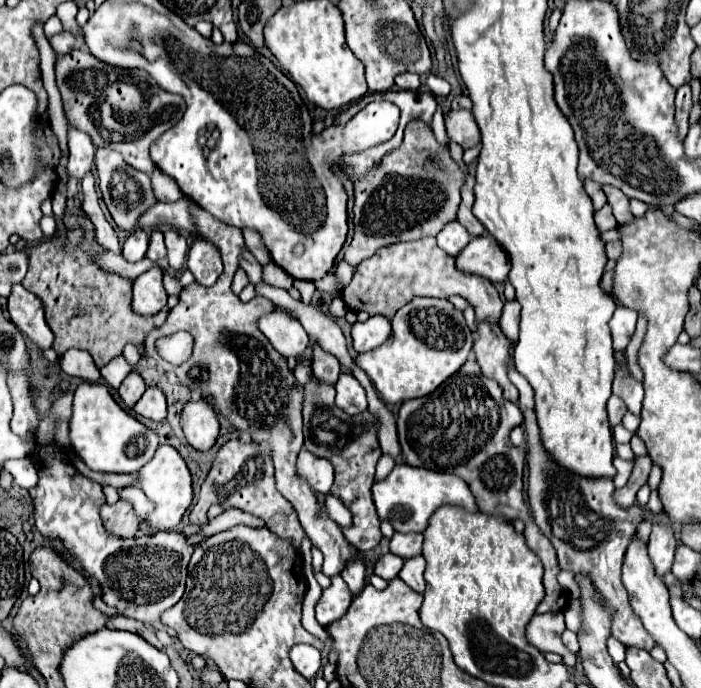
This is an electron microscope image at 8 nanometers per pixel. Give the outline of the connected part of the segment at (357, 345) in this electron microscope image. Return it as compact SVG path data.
M384 315L370 317L364 323L354 323L352 327L352 339L354 339L354 349L358 353L372 351L380 347L386 339L390 337L390 321Z

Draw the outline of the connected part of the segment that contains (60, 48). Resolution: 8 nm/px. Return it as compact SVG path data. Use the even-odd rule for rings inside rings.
M66 31L52 35L48 41L50 41L50 45L54 47L56 55L66 55L68 51L80 49L80 47L84 45L84 37L82 37L82 33L78 33L78 35L74 37L72 33L66 33Z

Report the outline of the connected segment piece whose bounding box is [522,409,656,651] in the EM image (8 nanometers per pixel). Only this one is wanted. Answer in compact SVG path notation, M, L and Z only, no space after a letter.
M522 409L524 413L524 435L526 435L526 445L528 445L528 501L530 501L530 511L534 517L534 523L540 527L540 531L552 541L556 555L558 555L558 563L562 569L570 569L574 573L584 571L590 581L594 583L594 587L602 593L602 597L606 599L606 603L610 603L612 607L612 637L616 637L622 645L626 647L638 647L644 651L652 651L652 647L656 643L652 643L648 631L644 631L640 619L636 619L630 603L628 603L628 593L620 581L620 567L624 561L624 551L632 539L632 535L638 529L638 523L642 519L646 519L646 515L640 511L638 505L632 505L628 509L620 507L614 503L612 499L612 479L590 479L590 477L582 477L576 475L572 471L568 471L566 467L558 465L548 451L544 449L542 441L540 441L540 427L536 421L536 413L534 409Z

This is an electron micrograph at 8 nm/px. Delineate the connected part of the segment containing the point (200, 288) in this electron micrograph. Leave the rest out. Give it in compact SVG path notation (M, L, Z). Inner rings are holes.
M192 207L192 215L200 237L212 241L220 249L224 271L212 287L192 283L182 289L180 301L174 309L170 309L166 323L158 329L152 329L150 335L146 337L144 341L146 355L152 357L156 365L162 367L164 371L174 371L182 385L190 389L200 389L202 397L212 399L216 411L224 415L240 433L248 433L256 443L270 445L272 461L276 469L276 487L296 509L298 519L306 535L310 537L312 545L322 551L324 555L322 573L334 577L350 561L362 561L368 567L370 563L358 553L354 545L346 541L342 529L326 517L324 509L318 507L316 495L308 487L308 483L304 483L304 479L296 475L296 457L304 445L304 437L302 437L304 387L300 385L298 389L296 377L288 369L286 357L280 355L256 327L256 319L268 311L274 311L274 305L264 297L254 297L252 301L242 303L230 289L232 277L238 269L238 255L246 247L242 239L242 231L214 219L202 207ZM176 331L188 331L194 337L194 353L180 367L164 363L164 359L160 359L154 347L154 341L158 337Z

